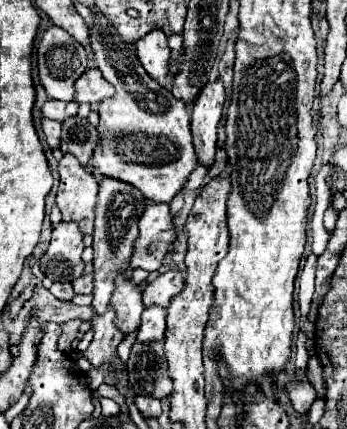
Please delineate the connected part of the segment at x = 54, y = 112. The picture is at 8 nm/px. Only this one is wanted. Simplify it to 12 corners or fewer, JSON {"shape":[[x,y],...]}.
{"shape":[[49,99],[43,117],[65,121],[77,115],[79,103]]}

